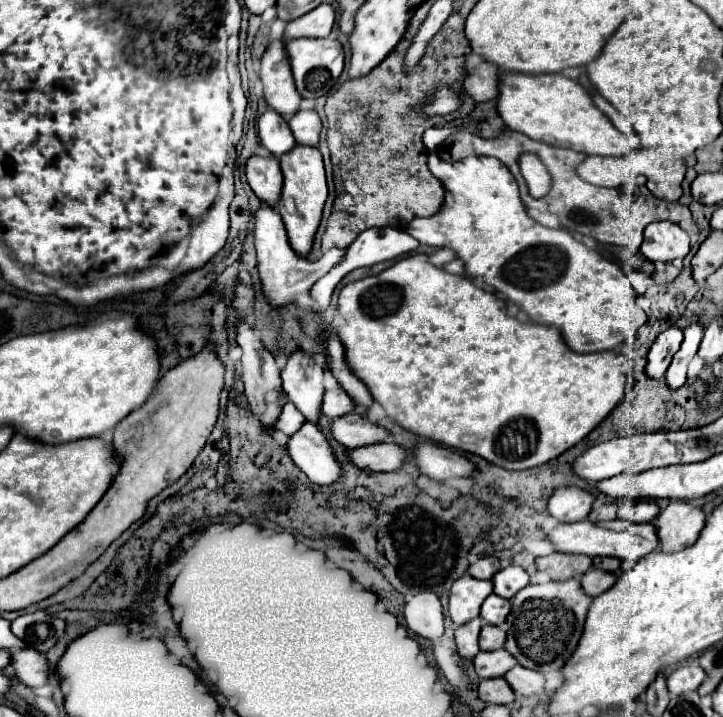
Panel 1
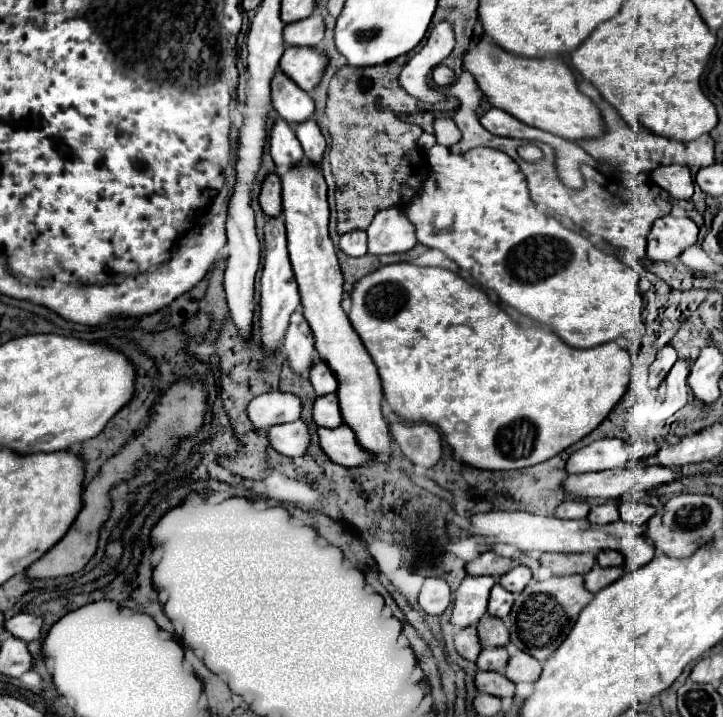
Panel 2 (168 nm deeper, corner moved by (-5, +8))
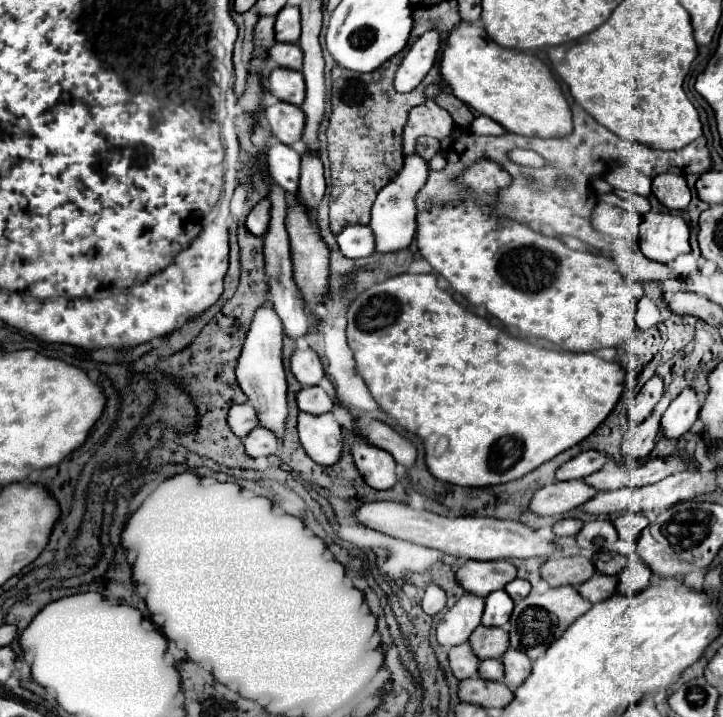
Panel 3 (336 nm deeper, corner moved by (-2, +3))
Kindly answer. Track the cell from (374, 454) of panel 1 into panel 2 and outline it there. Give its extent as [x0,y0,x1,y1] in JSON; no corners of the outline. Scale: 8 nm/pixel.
[318,426,374,466]

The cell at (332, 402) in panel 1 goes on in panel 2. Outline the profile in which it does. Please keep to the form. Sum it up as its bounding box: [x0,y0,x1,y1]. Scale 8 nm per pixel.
[310,358,338,396]

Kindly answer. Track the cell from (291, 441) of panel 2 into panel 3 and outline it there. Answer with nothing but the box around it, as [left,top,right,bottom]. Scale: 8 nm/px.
[243,427,277,457]

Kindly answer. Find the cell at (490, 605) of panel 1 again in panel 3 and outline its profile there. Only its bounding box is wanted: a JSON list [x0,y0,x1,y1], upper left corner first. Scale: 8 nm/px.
[483,591,513,627]

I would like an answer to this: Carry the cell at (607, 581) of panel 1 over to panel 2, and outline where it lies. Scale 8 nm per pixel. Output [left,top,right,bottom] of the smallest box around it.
[584,564,624,594]

